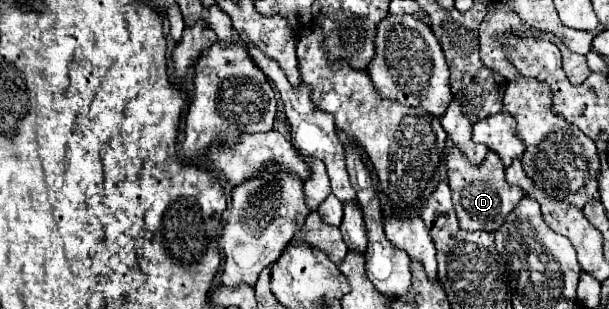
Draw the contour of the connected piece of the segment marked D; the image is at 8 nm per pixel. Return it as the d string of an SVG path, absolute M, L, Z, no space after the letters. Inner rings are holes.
M454 148L448 154L448 178L450 178L452 202L458 216L458 224L466 232L484 230L488 234L494 234L500 228L500 224L504 224L506 216L524 198L524 192L520 188L512 188L506 184L502 160L494 152L488 154L488 160L484 160L482 166L474 166L468 164L466 156L458 148Z

